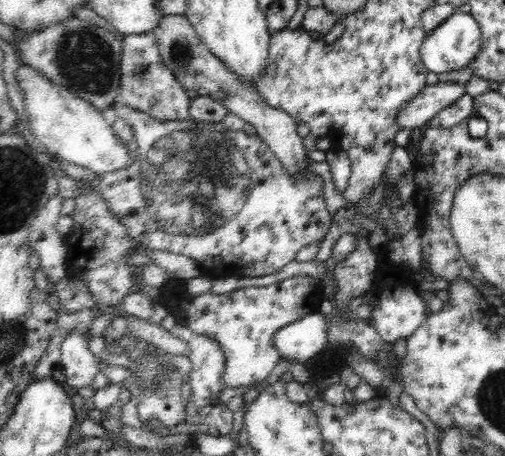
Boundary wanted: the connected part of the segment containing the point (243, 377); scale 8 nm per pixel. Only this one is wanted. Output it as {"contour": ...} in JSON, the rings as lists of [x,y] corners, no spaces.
{"contour":[[[295,275],[270,286],[245,286],[221,295],[217,295],[211,290],[192,295],[186,289],[186,280],[179,281],[180,286],[178,288],[168,286],[166,288],[166,300],[158,298],[154,301],[154,306],[164,306],[175,316],[178,324],[190,330],[192,334],[201,334],[213,340],[216,346],[219,346],[225,360],[219,378],[222,389],[249,387],[252,384],[256,385],[266,381],[274,365],[280,361],[277,352],[269,345],[272,334],[288,325],[289,322],[294,322],[307,314],[318,312],[319,303],[325,298],[319,279],[310,275]]]}

